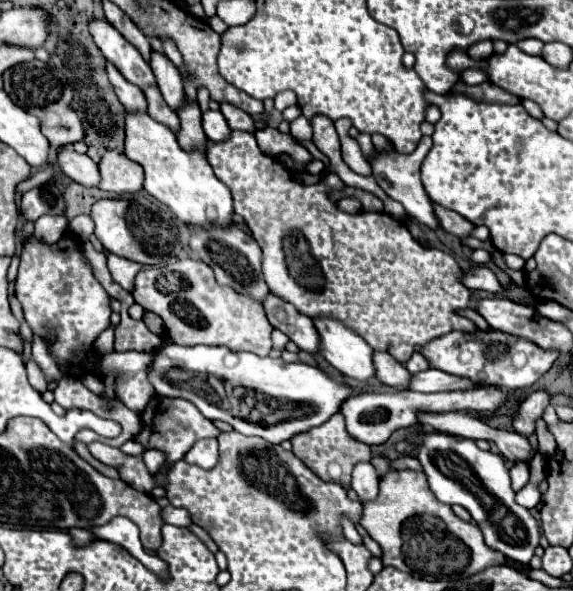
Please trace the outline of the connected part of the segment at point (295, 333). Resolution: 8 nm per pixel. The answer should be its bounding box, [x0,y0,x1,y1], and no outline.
[262,293,318,353]

